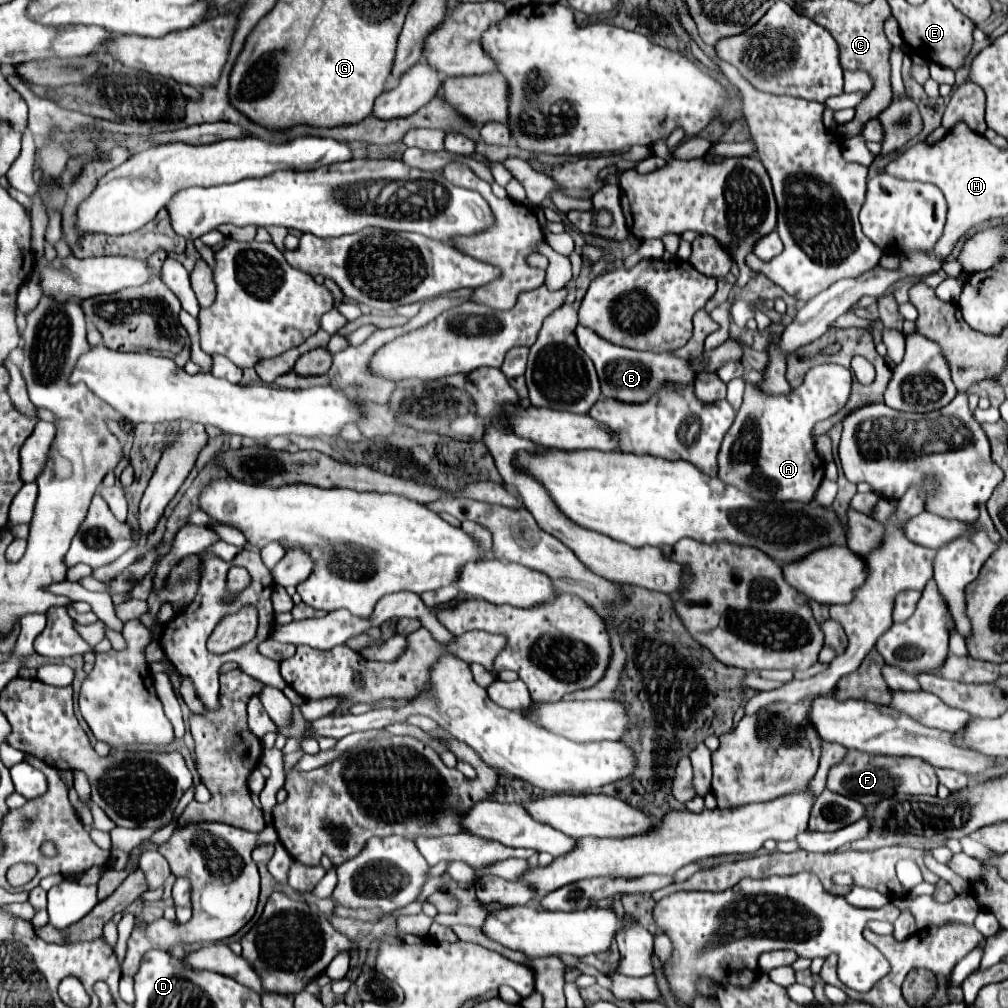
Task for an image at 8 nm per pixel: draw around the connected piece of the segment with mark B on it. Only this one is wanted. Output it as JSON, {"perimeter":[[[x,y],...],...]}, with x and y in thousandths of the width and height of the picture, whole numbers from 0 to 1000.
{"perimeter":[[[571,322],[571,336],[573,342],[583,354],[589,358],[595,380],[597,380],[597,392],[599,394],[611,394],[611,396],[621,396],[623,400],[637,400],[639,396],[645,396],[647,390],[651,390],[659,378],[669,378],[685,382],[688,378],[688,368],[681,362],[681,356],[669,354],[665,348],[661,350],[643,350],[643,348],[629,348],[621,346],[609,340],[603,340],[597,336],[593,330],[589,330],[583,324]]]}

